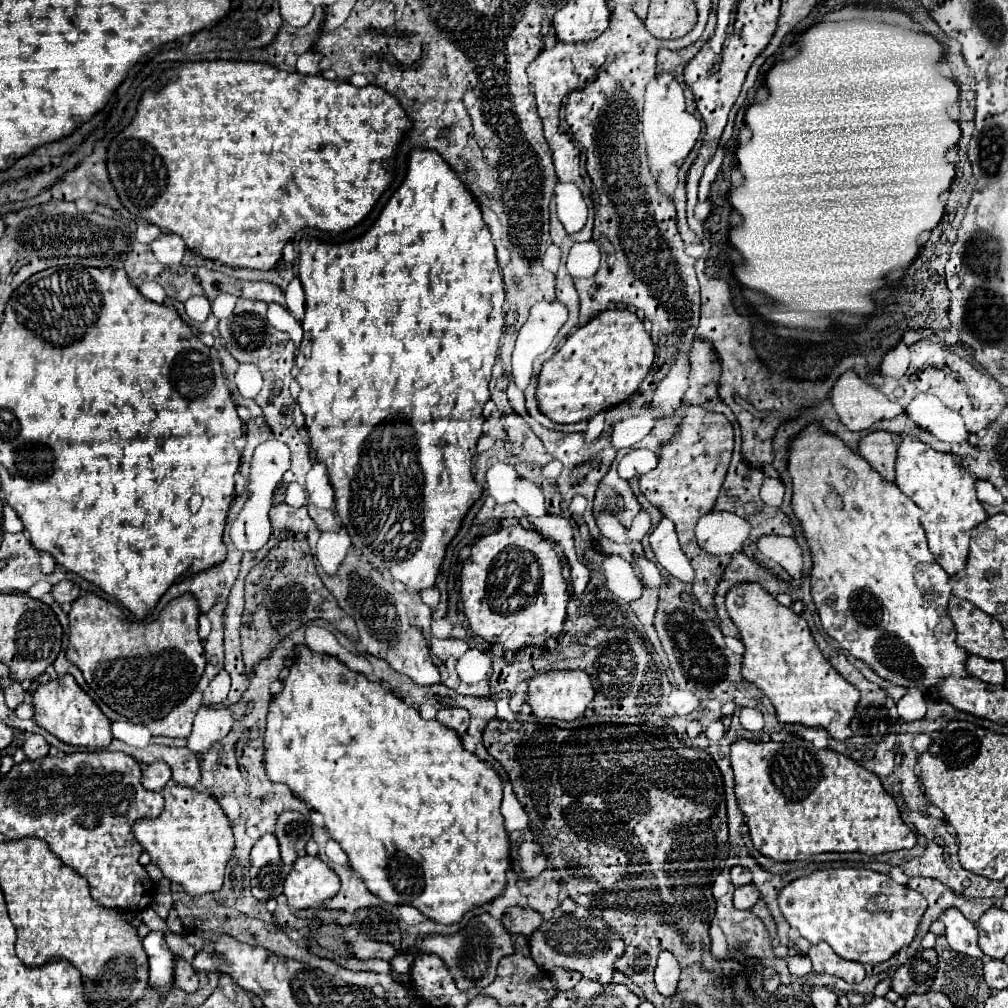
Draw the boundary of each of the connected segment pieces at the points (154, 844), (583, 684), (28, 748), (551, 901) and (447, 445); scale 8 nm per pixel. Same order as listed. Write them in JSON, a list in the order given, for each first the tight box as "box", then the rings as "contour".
[{"box":[132,785,234,897],"contour":[[[166,785],[162,789],[164,811],[158,817],[138,819],[132,825],[134,839],[150,855],[168,881],[180,883],[190,897],[216,893],[222,887],[226,863],[234,851],[232,825],[220,803],[210,793],[200,793],[190,787]]]},{"box":[528,671,594,721],"contour":[[[548,671],[536,675],[528,685],[528,703],[536,717],[552,717],[562,721],[578,719],[594,697],[594,687],[586,671]]]},{"box":[22,735,50,759],"contour":[[[28,735],[22,749],[26,753],[26,759],[42,759],[48,755],[50,745],[46,743],[46,739],[42,735]]]},{"box":[518,869,560,919],"contour":[[[546,869],[532,881],[518,879],[518,887],[534,911],[538,911],[544,919],[552,919],[560,905],[560,877],[556,871]]]},{"box":[296,149,504,591],"contour":[[[414,149],[410,153],[406,179],[382,209],[378,221],[360,239],[342,245],[302,239],[298,275],[306,293],[306,315],[302,321],[304,339],[300,343],[300,355],[296,357],[296,367],[300,369],[300,373],[296,375],[296,381],[300,385],[298,405],[304,415],[310,449],[316,453],[316,461],[326,465],[328,479],[334,489],[336,513],[342,521],[342,527],[348,531],[354,549],[358,549],[358,553],[372,567],[388,569],[390,575],[402,581],[410,591],[428,589],[436,583],[448,543],[462,527],[462,519],[466,517],[468,509],[484,491],[474,481],[472,457],[476,455],[476,441],[482,435],[482,409],[490,399],[488,383],[492,379],[492,367],[496,363],[496,351],[504,327],[504,285],[498,271],[490,229],[476,199],[450,169],[450,165],[436,151]]]}]

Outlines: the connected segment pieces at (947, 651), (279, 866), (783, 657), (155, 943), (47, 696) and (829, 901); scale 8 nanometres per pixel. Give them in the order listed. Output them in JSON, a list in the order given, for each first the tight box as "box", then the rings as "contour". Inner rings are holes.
[{"box":[788,423,968,701],"contour":[[[816,423],[816,425],[810,425],[806,427],[798,437],[796,441],[792,443],[790,447],[790,465],[788,465],[788,471],[790,471],[790,477],[792,477],[792,485],[794,485],[794,495],[792,495],[792,507],[794,507],[794,515],[798,517],[802,529],[804,529],[804,535],[806,535],[806,541],[812,549],[812,559],[814,559],[814,567],[812,567],[812,575],[810,575],[810,583],[812,583],[812,599],[818,607],[818,613],[820,613],[820,621],[822,621],[822,627],[824,631],[836,639],[846,651],[850,651],[856,659],[868,663],[874,673],[878,673],[880,677],[892,681],[894,685],[900,685],[900,687],[906,687],[906,689],[922,689],[924,691],[924,697],[926,699],[934,699],[934,701],[940,701],[940,695],[936,693],[936,687],[940,685],[942,679],[946,677],[968,677],[968,671],[966,671],[966,661],[968,661],[968,653],[966,649],[958,647],[956,645],[956,629],[954,629],[954,623],[948,615],[948,599],[950,599],[950,593],[952,593],[952,585],[950,585],[950,579],[946,575],[946,571],[940,567],[940,563],[932,557],[930,549],[928,549],[928,543],[926,543],[926,537],[924,537],[924,529],[920,525],[920,507],[916,503],[912,503],[912,499],[908,499],[900,489],[898,485],[894,483],[886,483],[886,481],[880,481],[880,475],[860,457],[856,455],[852,449],[848,449],[838,437],[834,435],[828,435],[822,431],[822,427]]]},{"box":[250,833,290,901],"contour":[[[268,833],[258,839],[250,851],[252,895],[260,901],[268,901],[282,895],[282,885],[288,873],[290,869],[280,859],[276,837]]]},{"box":[726,583,860,741],"contour":[[[756,583],[734,585],[726,595],[726,609],[738,625],[746,647],[742,677],[764,691],[776,709],[778,723],[822,727],[838,741],[850,739],[850,721],[860,693],[822,655],[808,623]]]},{"box":[144,931,176,995],"contour":[[[154,931],[148,933],[148,937],[144,939],[144,951],[148,955],[148,963],[150,963],[150,987],[160,991],[160,995],[166,995],[170,991],[170,987],[174,985],[174,963],[176,957],[172,955],[172,951],[168,949],[166,941],[164,941],[164,933]]]},{"box":[32,675,112,749],"contour":[[[62,675],[56,679],[50,679],[46,683],[40,683],[38,689],[32,695],[34,705],[34,721],[54,737],[58,737],[66,745],[74,747],[94,747],[104,749],[112,741],[110,733],[110,721],[108,717],[98,709],[98,705],[78,687],[72,675]]]},{"box":[778,869,928,965],"contour":[[[822,869],[788,883],[778,897],[780,911],[810,943],[826,941],[846,961],[876,965],[910,947],[928,901],[884,873],[868,869]]]}]

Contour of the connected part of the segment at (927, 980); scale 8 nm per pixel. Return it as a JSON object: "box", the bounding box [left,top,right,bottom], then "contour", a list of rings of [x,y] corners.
{"box":[892,949,938,995],"contour":[[[924,949],[912,959],[908,959],[892,977],[892,989],[898,995],[912,995],[912,993],[926,993],[936,975],[938,955],[934,949]]]}

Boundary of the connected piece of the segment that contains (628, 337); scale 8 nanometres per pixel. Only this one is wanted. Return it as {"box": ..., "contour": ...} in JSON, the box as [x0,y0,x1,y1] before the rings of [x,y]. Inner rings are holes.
{"box":[536,309,654,423],"contour":[[[608,309],[576,329],[538,375],[536,401],[554,423],[588,421],[596,413],[628,401],[654,363],[650,333],[628,309]]]}

